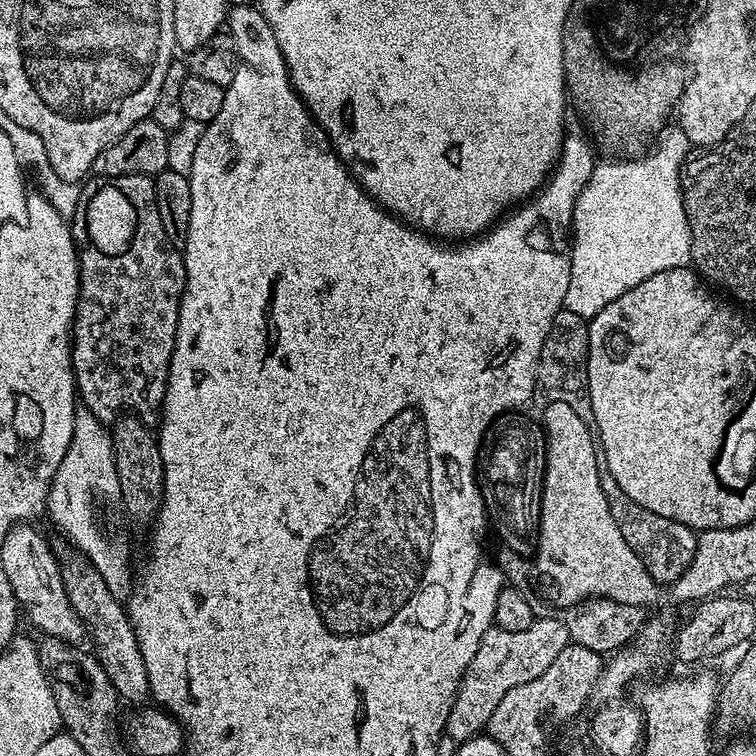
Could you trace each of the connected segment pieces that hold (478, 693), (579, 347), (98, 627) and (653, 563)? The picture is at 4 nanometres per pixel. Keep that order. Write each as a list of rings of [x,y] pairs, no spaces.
[[[536,619],[526,630],[502,630],[495,626],[482,634],[478,650],[464,671],[456,697],[452,699],[452,709],[444,727],[447,739],[463,742],[479,736],[490,722],[490,714],[514,690],[514,686],[523,686],[525,682],[534,682],[538,674],[549,668],[550,662],[562,654],[569,644],[567,628],[561,621]]]
[[[567,310],[560,311],[546,334],[546,342],[542,342],[540,361],[536,363],[536,383],[548,400],[570,402],[571,408],[578,413],[578,418],[592,426],[596,419],[588,389],[588,361],[582,355],[587,351],[588,320]]]
[[[76,558],[73,564],[61,563],[60,573],[66,598],[74,614],[78,614],[78,618],[84,623],[90,640],[92,636],[93,642],[96,643],[94,655],[102,670],[106,670],[106,678],[110,678],[117,697],[121,701],[129,700],[130,703],[136,704],[135,706],[147,705],[150,693],[146,664],[142,662],[142,650],[136,641],[125,605],[117,600],[115,591],[106,586],[106,582],[100,577],[100,571],[83,559]]]
[[[600,454],[597,455],[596,462],[600,471],[602,490],[606,494],[610,506],[610,514],[614,518],[622,538],[626,538],[630,550],[634,550],[634,554],[638,554],[638,558],[644,564],[644,569],[652,575],[657,585],[675,584],[696,557],[697,533],[693,529],[687,528],[682,522],[662,518],[662,514],[654,514],[654,510],[646,510],[642,506],[638,506],[638,502],[631,500],[614,478],[614,474],[608,468],[608,459]]]

